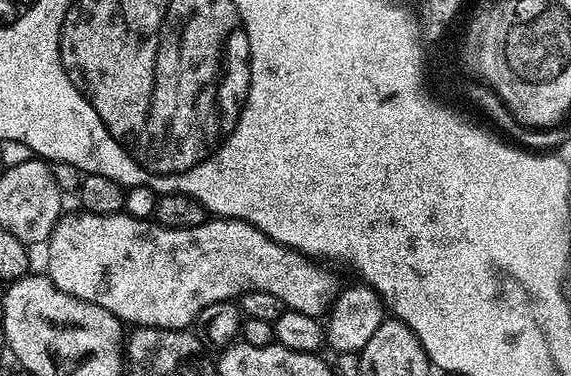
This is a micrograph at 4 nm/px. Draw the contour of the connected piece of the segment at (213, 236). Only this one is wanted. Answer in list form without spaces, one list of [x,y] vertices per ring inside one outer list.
[[[68,213],[61,217],[47,239],[46,275],[63,293],[101,306],[128,325],[182,331],[195,324],[196,315],[202,313],[206,305],[236,301],[251,291],[278,297],[278,301],[289,311],[320,317],[331,307],[332,300],[338,294],[336,279],[324,268],[327,266],[275,243],[269,235],[241,219],[212,217],[194,228],[166,228],[155,221],[136,219],[127,213],[79,214]]]

